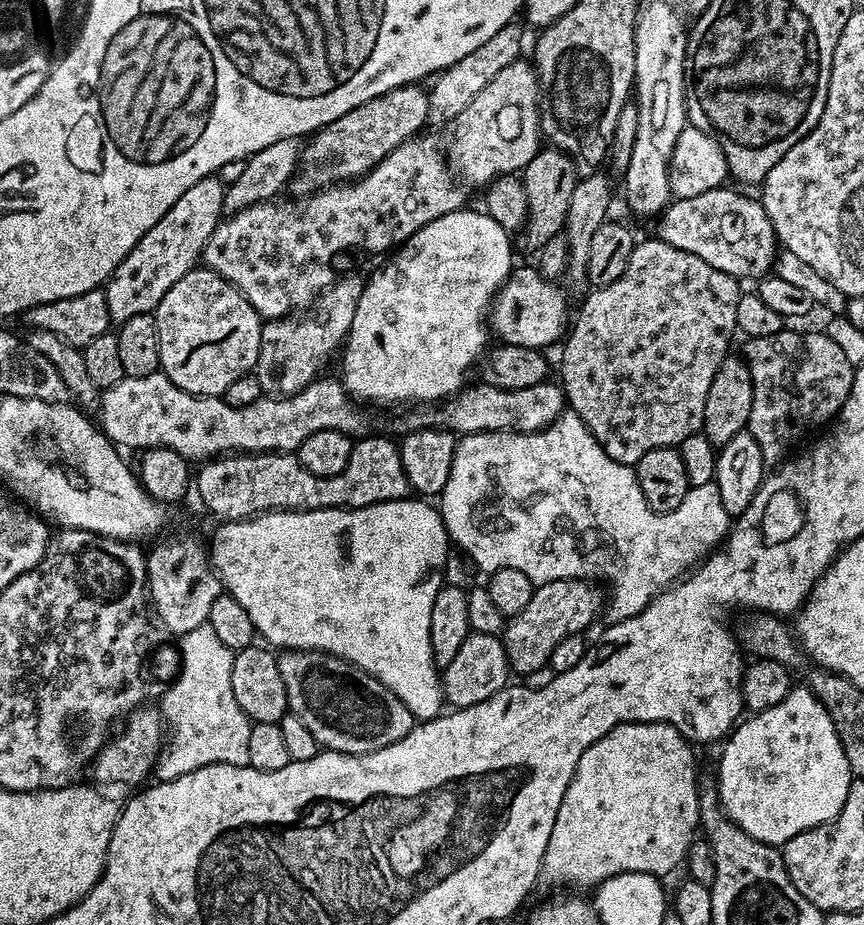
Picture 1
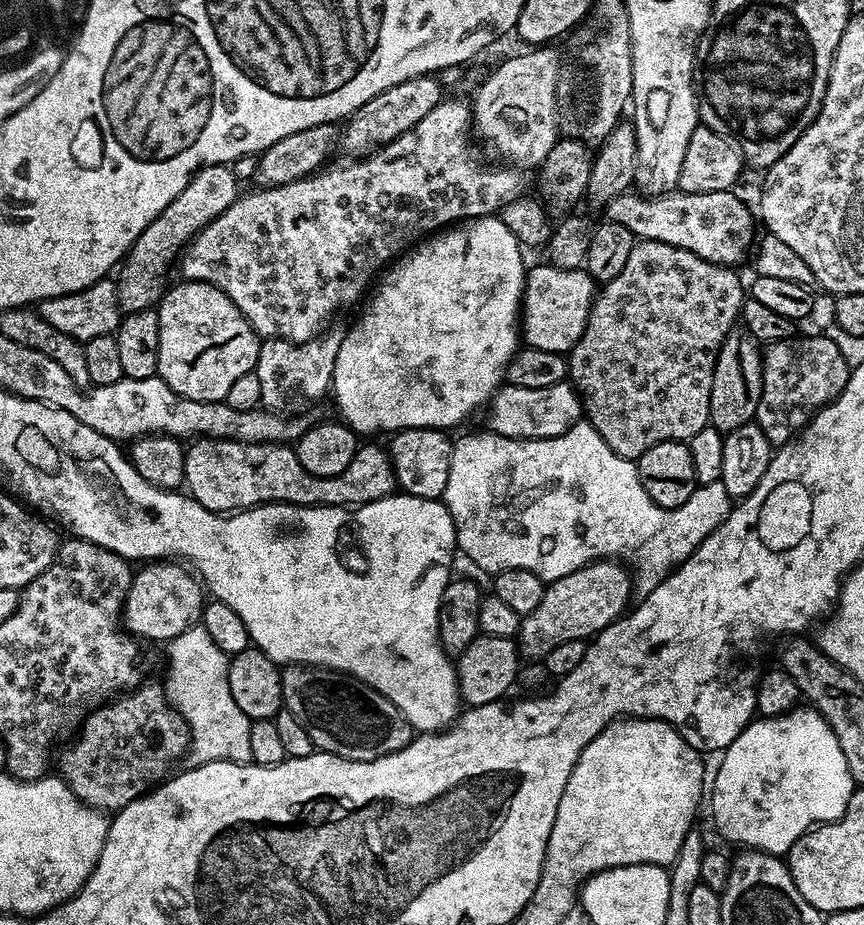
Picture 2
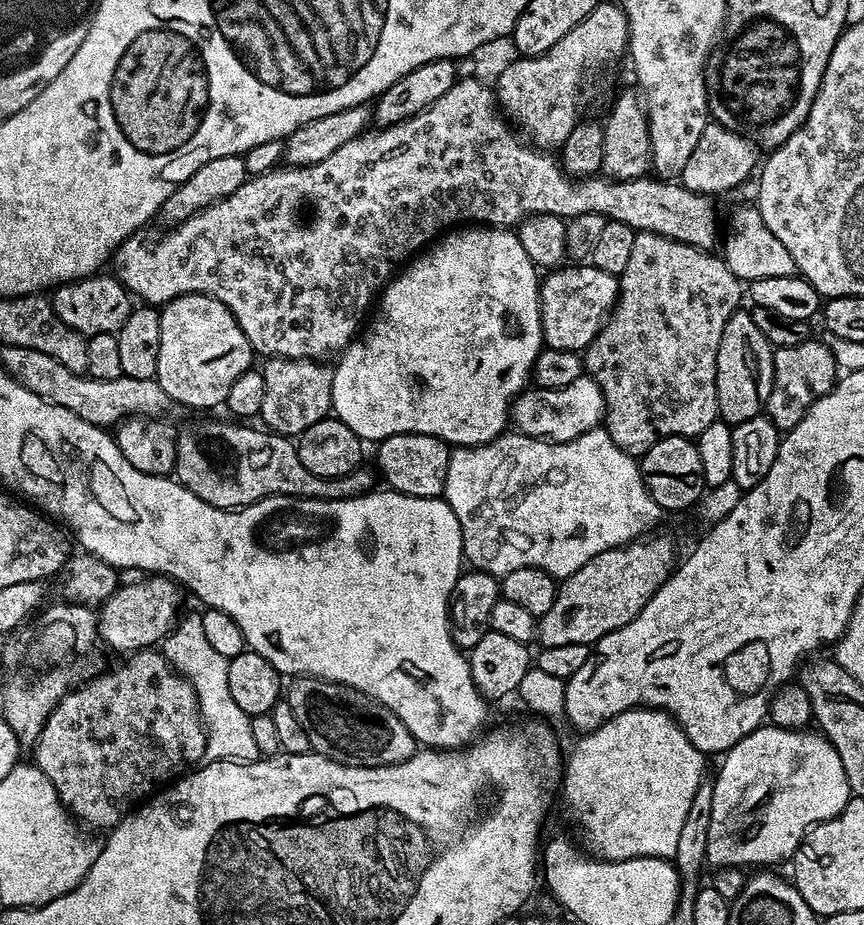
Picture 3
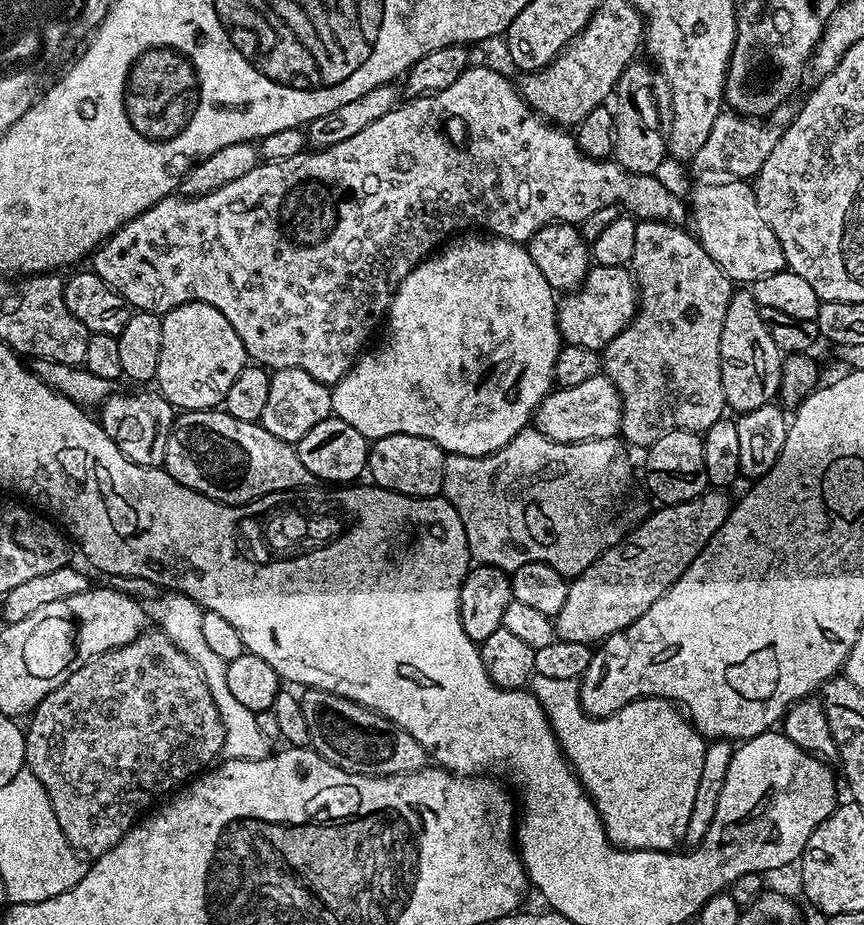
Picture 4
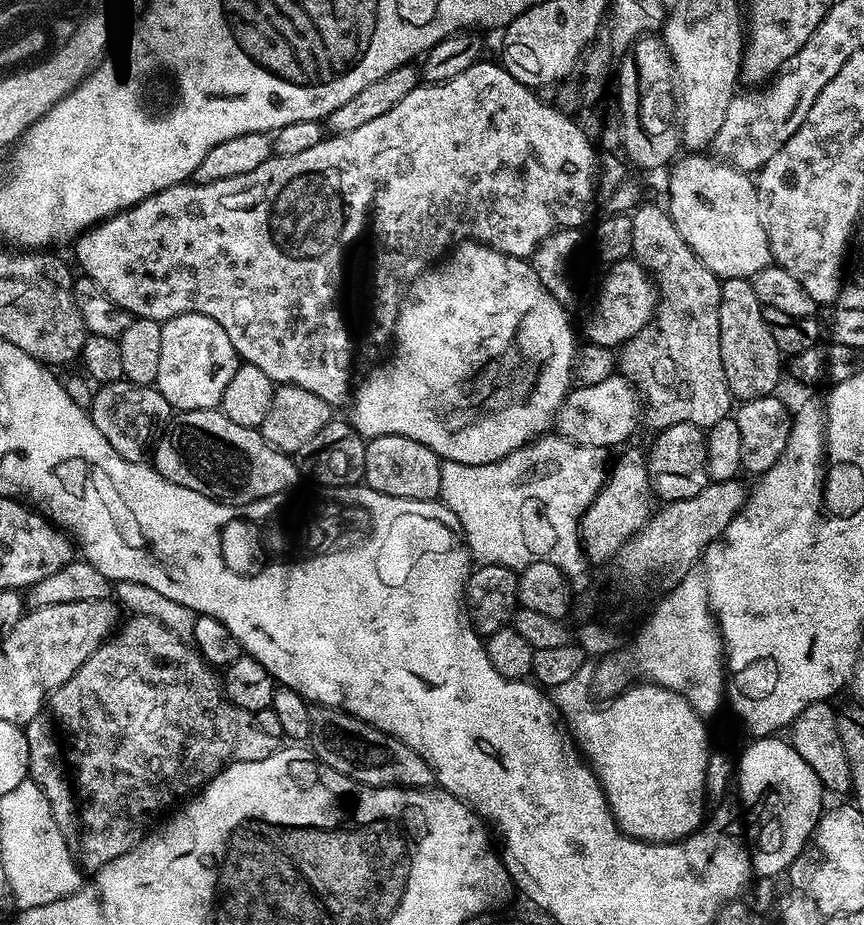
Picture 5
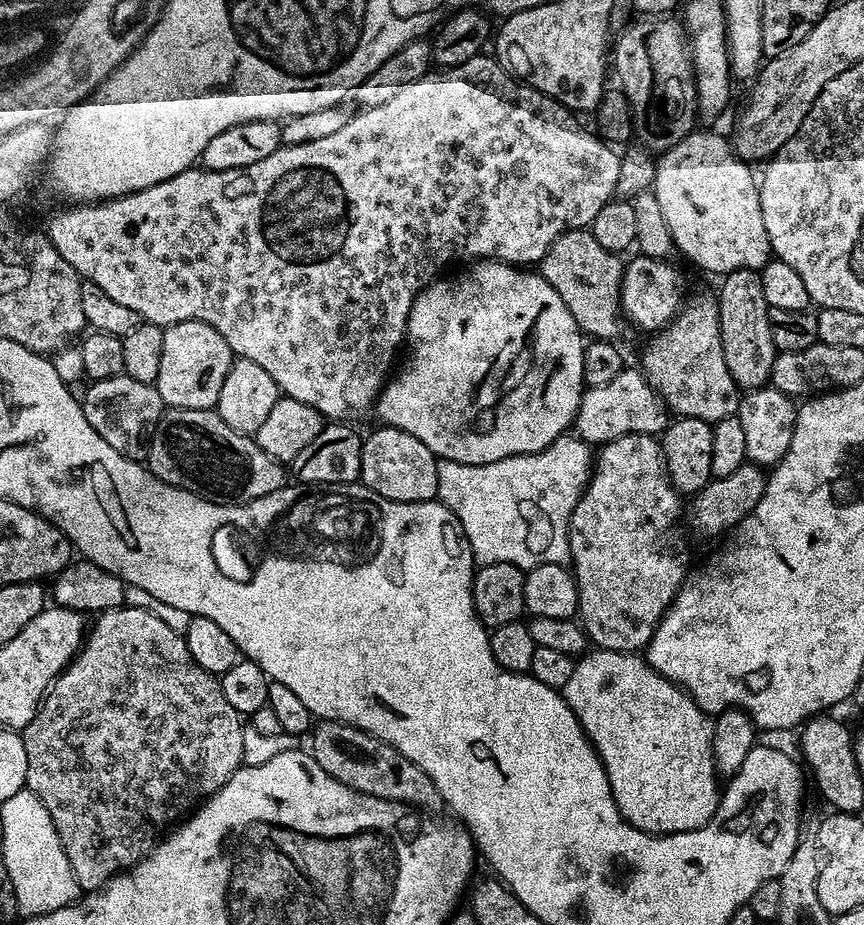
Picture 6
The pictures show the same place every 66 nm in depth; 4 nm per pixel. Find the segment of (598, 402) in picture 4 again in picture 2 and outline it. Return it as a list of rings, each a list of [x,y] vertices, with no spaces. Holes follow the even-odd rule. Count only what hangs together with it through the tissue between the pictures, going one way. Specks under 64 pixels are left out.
[[[505,383],[487,405],[487,431],[497,432],[511,440],[541,440],[561,436],[570,426],[581,423],[582,397],[571,383],[542,386],[542,390],[530,390],[526,386]]]

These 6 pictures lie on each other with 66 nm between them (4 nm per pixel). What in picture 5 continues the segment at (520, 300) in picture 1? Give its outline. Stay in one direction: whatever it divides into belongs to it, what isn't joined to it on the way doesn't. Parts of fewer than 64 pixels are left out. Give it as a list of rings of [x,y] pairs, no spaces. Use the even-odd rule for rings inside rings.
[[[634,258],[613,263],[609,267],[604,281],[600,284],[600,293],[596,296],[596,305],[584,324],[583,339],[590,344],[619,349],[638,330],[642,330],[656,316],[658,289],[647,268]]]

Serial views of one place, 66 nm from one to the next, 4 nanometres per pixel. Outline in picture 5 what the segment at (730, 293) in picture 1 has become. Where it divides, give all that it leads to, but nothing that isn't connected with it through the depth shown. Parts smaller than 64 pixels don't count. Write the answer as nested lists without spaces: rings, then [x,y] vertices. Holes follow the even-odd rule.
[[[641,203],[635,212],[631,213],[633,220],[633,248],[632,256],[637,260],[643,268],[647,268],[652,279],[655,280],[658,289],[658,303],[656,305],[656,316],[649,322],[645,328],[638,330],[638,334],[634,334],[634,338],[630,338],[618,352],[618,372],[619,375],[625,376],[631,382],[636,391],[640,393],[643,407],[646,409],[646,424],[652,427],[652,430],[669,428],[670,426],[678,426],[682,422],[690,422],[694,426],[705,430],[714,426],[714,422],[722,422],[722,418],[730,415],[734,408],[734,397],[730,386],[726,382],[726,370],[722,370],[722,350],[720,349],[720,285],[722,283],[719,276],[716,276],[710,270],[710,266],[706,266],[706,262],[702,262],[702,258],[698,256],[690,248],[686,242],[686,238],[682,238],[682,234],[678,234],[678,226],[674,226],[672,215],[668,213],[667,207],[656,204]]]

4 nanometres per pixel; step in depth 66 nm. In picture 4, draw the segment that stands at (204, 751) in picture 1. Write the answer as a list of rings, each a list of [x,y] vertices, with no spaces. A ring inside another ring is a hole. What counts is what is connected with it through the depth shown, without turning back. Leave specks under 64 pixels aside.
[[[114,576],[111,577],[110,584],[119,592],[134,596],[143,602],[144,609],[148,611],[149,621],[158,625],[166,634],[166,638],[170,638],[170,642],[174,642],[174,646],[178,646],[178,650],[182,650],[182,654],[186,654],[186,658],[190,658],[198,666],[198,670],[204,676],[206,686],[210,690],[210,698],[214,698],[214,706],[222,718],[224,727],[223,755],[229,760],[245,760],[246,762],[258,762],[262,758],[272,755],[273,741],[268,740],[262,734],[256,721],[256,713],[246,710],[246,706],[242,706],[242,702],[237,702],[234,699],[234,694],[230,694],[230,686],[226,686],[228,661],[218,658],[218,654],[214,654],[214,650],[210,650],[210,645],[206,643],[206,638],[202,635],[202,618],[205,611],[200,604],[194,602],[194,598],[190,598],[185,592],[158,591],[157,585],[152,584],[146,578],[137,576]]]

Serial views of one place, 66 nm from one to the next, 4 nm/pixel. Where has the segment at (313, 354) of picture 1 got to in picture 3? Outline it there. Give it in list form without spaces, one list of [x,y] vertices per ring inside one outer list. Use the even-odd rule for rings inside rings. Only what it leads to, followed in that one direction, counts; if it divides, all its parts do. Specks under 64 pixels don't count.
[[[268,358],[263,363],[266,394],[259,419],[265,429],[280,436],[299,438],[314,422],[332,412],[332,368],[327,363],[283,358]]]

